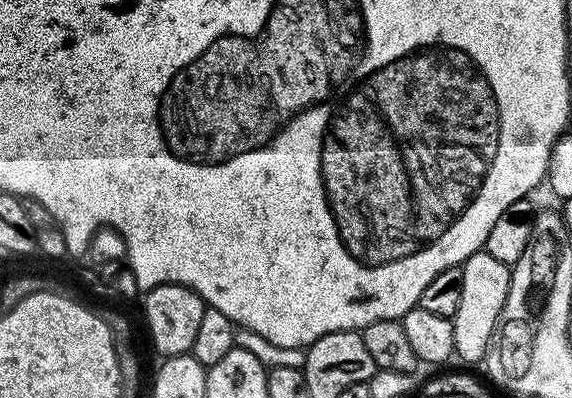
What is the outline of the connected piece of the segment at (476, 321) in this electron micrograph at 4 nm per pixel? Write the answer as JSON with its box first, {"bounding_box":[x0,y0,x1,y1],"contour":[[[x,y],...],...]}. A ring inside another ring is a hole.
{"bounding_box":[453,249,511,363],"contour":[[[486,249],[470,255],[462,264],[461,305],[453,316],[453,337],[455,338],[455,355],[467,363],[475,363],[484,358],[488,347],[493,342],[496,327],[499,326],[499,314],[507,300],[511,284],[511,267],[497,261]]]}

